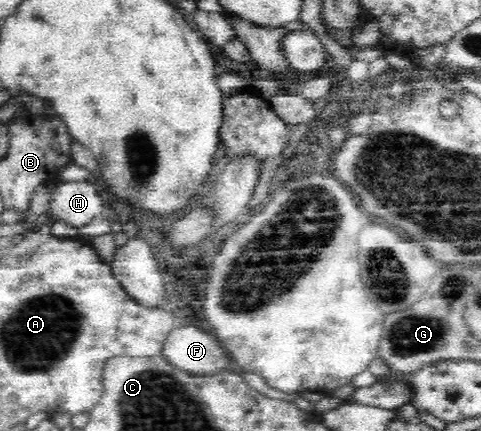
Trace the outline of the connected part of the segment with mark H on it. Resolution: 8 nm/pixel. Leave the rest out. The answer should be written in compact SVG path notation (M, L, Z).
M86 179L82 181L62 181L59 183L51 192L49 211L57 217L58 221L67 222L73 227L84 228L93 219L101 216L104 207L103 197L97 192L95 184Z

